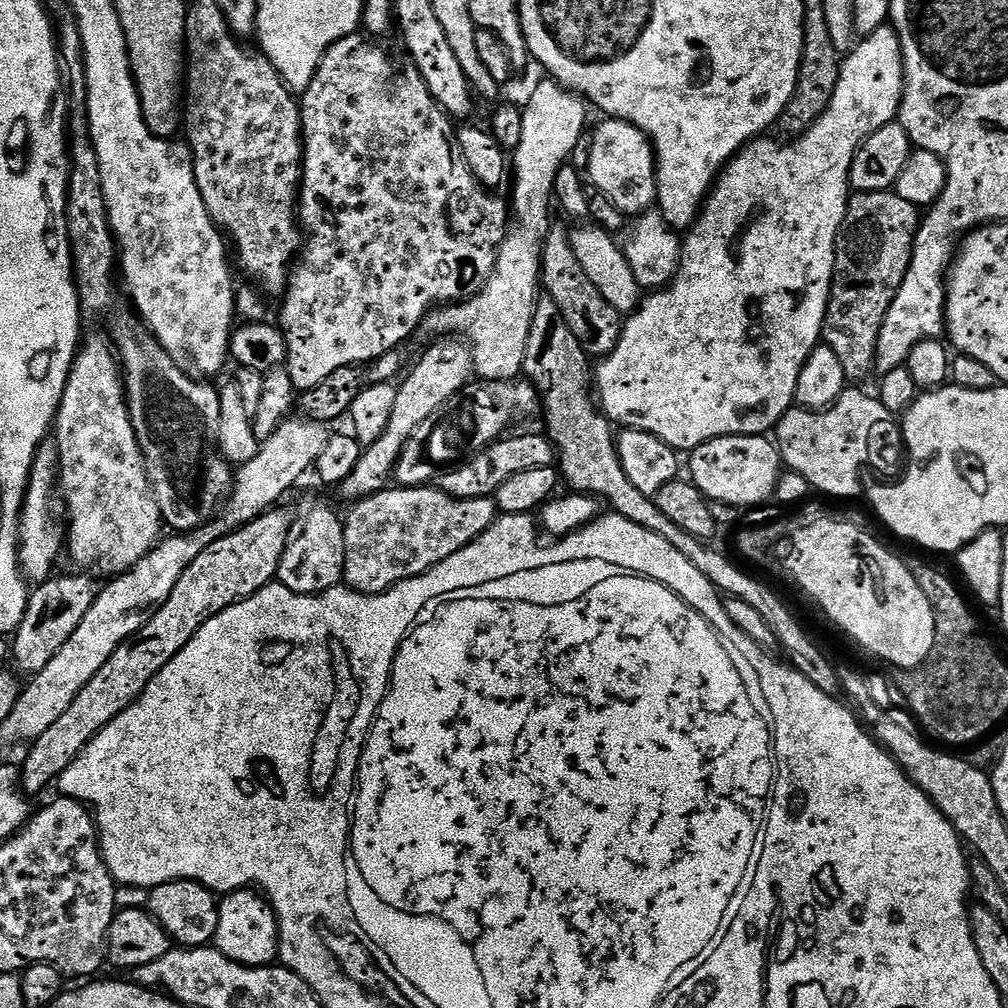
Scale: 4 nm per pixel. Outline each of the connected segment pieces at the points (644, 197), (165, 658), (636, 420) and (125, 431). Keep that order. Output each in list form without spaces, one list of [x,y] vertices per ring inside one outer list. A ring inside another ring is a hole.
[[[611,118],[601,119],[596,133],[591,133],[591,147],[589,166],[586,171],[587,179],[592,179],[592,184],[597,193],[606,195],[612,200],[618,210],[629,217],[636,218],[649,211],[657,203],[656,199],[656,154],[652,151],[652,142],[642,130],[633,128],[624,120]]]
[[[284,506],[269,510],[257,520],[251,520],[242,528],[223,536],[221,540],[215,540],[207,550],[198,554],[190,566],[178,578],[178,586],[170,590],[170,598],[162,602],[162,606],[138,630],[110,654],[106,666],[82,686],[78,698],[70,702],[70,710],[46,730],[37,740],[31,741],[28,753],[22,763],[22,788],[29,797],[35,798],[43,788],[48,788],[59,781],[60,775],[82,754],[82,750],[92,739],[101,732],[122,710],[126,710],[136,699],[150,686],[150,682],[198,634],[198,630],[210,618],[214,618],[222,610],[250,598],[258,590],[262,590],[267,584],[276,580],[276,571],[280,565],[280,559],[284,553],[284,547],[288,545],[293,535],[292,516],[284,509]]]
[[[885,26],[863,37],[851,52],[843,57],[838,78],[838,90],[824,111],[822,118],[808,131],[795,137],[792,144],[779,144],[769,138],[757,138],[740,149],[727,164],[716,181],[694,227],[683,237],[684,253],[680,269],[672,283],[645,295],[639,308],[623,321],[620,341],[615,350],[599,361],[594,372],[594,384],[598,389],[598,403],[605,416],[621,429],[633,428],[646,434],[654,434],[662,442],[676,449],[677,453],[688,454],[693,448],[702,446],[714,438],[723,436],[762,436],[771,433],[776,423],[796,404],[798,374],[806,358],[821,343],[824,315],[828,309],[828,295],[832,289],[832,271],[836,261],[836,239],[848,213],[848,197],[852,178],[852,163],[856,151],[882,126],[893,123],[900,115],[900,103],[904,100],[904,59],[900,35],[895,28]]]
[[[107,335],[104,336],[92,336],[89,340],[87,337],[76,353],[76,361],[73,362],[72,369],[68,372],[68,381],[64,387],[64,397],[60,400],[60,409],[56,411],[54,421],[54,436],[56,432],[56,437],[54,437],[54,443],[58,457],[58,492],[62,497],[63,507],[64,504],[68,507],[68,516],[72,519],[69,524],[68,521],[66,524],[66,556],[69,556],[80,567],[77,569],[92,570],[95,564],[101,564],[106,571],[112,572],[108,574],[119,574],[129,572],[149,550],[160,543],[162,539],[160,531],[165,531],[166,525],[160,515],[160,506],[156,501],[156,491],[152,488],[152,479],[148,476],[148,463],[144,461],[144,455],[138,444],[136,431],[130,418],[128,398],[124,394],[122,365],[113,345],[110,343],[109,337]]]

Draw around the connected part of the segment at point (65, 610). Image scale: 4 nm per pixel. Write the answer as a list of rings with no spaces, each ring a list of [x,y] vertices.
[[[92,574],[76,575],[80,576],[57,575],[37,583],[31,589],[26,614],[14,633],[16,641],[13,639],[10,644],[10,660],[13,665],[16,663],[17,673],[35,674],[42,671],[50,662],[50,658],[54,658],[54,654],[58,654],[58,650],[62,650],[62,646],[70,642],[70,634],[78,630],[82,618],[86,618],[90,606],[94,606],[101,585],[96,584]]]

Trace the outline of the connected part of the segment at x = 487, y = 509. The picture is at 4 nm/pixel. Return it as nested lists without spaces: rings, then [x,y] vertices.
[[[389,486],[378,494],[353,503],[351,508],[352,513],[344,520],[346,562],[343,583],[351,591],[365,592],[368,596],[389,592],[398,582],[426,574],[434,565],[446,562],[446,558],[458,554],[458,550],[477,540],[498,518],[495,499],[486,496],[454,498],[438,486]]]

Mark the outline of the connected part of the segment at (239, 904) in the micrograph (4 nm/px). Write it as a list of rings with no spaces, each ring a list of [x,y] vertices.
[[[242,888],[239,892],[229,892],[220,900],[220,917],[214,941],[226,958],[249,968],[262,968],[277,959],[280,950],[280,924],[271,903],[259,891]]]

